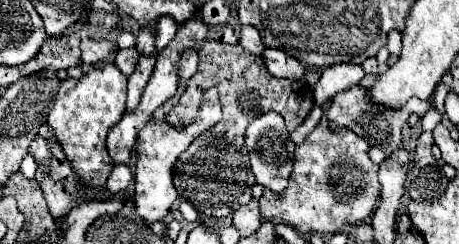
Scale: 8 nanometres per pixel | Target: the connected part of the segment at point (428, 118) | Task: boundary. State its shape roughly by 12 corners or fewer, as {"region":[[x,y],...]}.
{"region":[[435,107],[423,115],[423,131],[435,129],[441,113]]}

